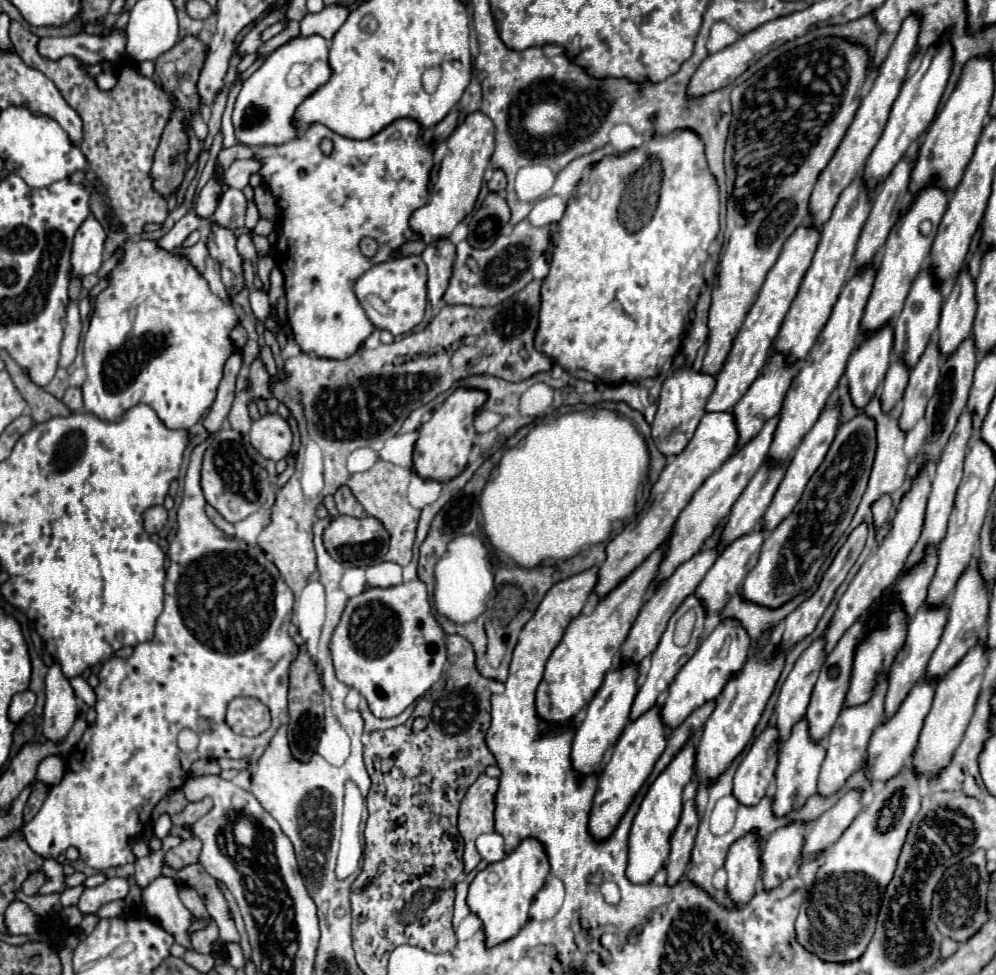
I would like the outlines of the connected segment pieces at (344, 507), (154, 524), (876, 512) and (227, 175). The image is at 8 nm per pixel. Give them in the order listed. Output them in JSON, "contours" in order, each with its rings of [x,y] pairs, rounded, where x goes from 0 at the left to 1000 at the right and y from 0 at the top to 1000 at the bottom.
{"contours":[[[[340,501],[336,505],[336,515],[338,515],[338,523],[340,527],[346,527],[346,529],[356,529],[356,531],[362,531],[366,529],[366,523],[364,519],[356,513],[356,509],[350,505],[350,501]]],[[[156,519],[146,525],[146,544],[150,548],[160,548],[166,537],[168,537],[168,523],[164,519]]],[[[887,509],[877,517],[877,535],[879,539],[889,539],[893,533],[893,525],[895,525],[895,511]]],[[[252,162],[252,164],[238,164],[234,166],[224,178],[222,178],[222,189],[228,189],[232,193],[246,193],[250,189],[250,181],[254,176],[262,174],[262,164]]]]}

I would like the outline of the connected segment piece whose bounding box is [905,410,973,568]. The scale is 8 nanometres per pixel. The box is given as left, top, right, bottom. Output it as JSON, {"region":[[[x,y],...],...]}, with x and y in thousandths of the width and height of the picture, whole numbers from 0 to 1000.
{"region":[[[969,421],[969,423],[965,423],[965,427],[961,431],[961,439],[955,443],[955,449],[953,449],[953,453],[951,453],[951,457],[945,464],[945,470],[941,474],[941,480],[939,480],[939,486],[937,486],[935,505],[933,505],[933,515],[931,515],[927,546],[925,546],[925,552],[923,552],[921,560],[915,564],[909,583],[915,583],[917,578],[921,578],[927,572],[927,564],[929,564],[931,558],[943,558],[949,552],[953,525],[957,521],[957,511],[959,511],[961,498],[963,498],[963,494],[967,490],[967,472],[969,472],[969,466],[971,466],[971,455],[973,455],[975,445],[977,445],[977,425],[973,421]]]}

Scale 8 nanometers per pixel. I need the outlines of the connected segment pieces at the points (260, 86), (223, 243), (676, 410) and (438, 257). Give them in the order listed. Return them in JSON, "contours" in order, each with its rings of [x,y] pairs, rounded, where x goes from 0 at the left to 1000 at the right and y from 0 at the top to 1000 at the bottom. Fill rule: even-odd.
{"contours":[[[[318,35],[298,37],[272,53],[264,68],[250,78],[238,98],[234,113],[238,146],[250,152],[260,152],[266,148],[284,148],[296,142],[298,135],[292,127],[296,111],[332,78],[328,55],[328,41]]],[[[214,232],[208,244],[208,254],[214,267],[222,273],[222,285],[228,295],[230,306],[240,302],[246,293],[244,285],[244,265],[236,254],[236,240],[232,236]]],[[[694,375],[680,377],[666,392],[666,400],[664,400],[664,406],[662,406],[662,418],[660,418],[658,431],[654,435],[654,445],[656,445],[660,459],[668,468],[682,466],[692,455],[702,431],[708,425],[708,414],[710,414],[716,398],[718,398],[718,386],[712,386],[712,384],[706,384],[706,382],[696,382]]],[[[441,246],[439,250],[431,250],[425,256],[423,265],[431,277],[429,306],[431,306],[433,314],[437,314],[445,306],[445,302],[451,293],[453,275],[455,275],[455,267],[457,267],[457,252],[453,250],[453,246]]]]}

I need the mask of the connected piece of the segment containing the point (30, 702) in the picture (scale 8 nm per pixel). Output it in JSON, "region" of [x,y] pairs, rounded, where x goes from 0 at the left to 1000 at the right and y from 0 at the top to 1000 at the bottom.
{"region":[[[25,708],[25,710],[15,712],[13,718],[11,718],[11,724],[9,724],[9,736],[13,741],[19,741],[27,730],[33,728],[35,718],[37,718],[37,714],[35,714],[33,708]]]}

